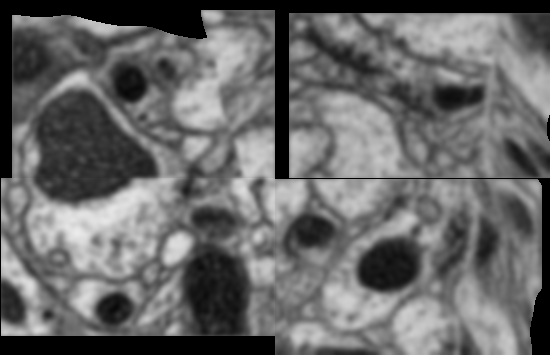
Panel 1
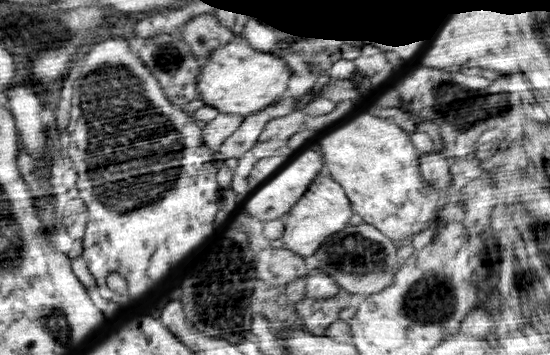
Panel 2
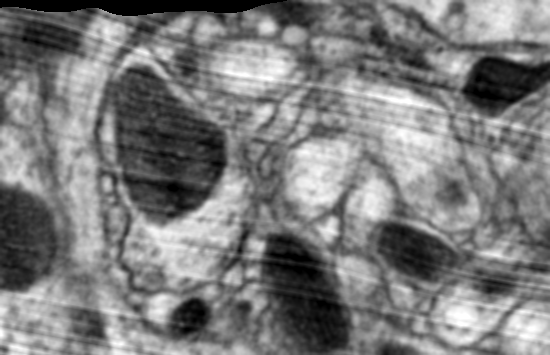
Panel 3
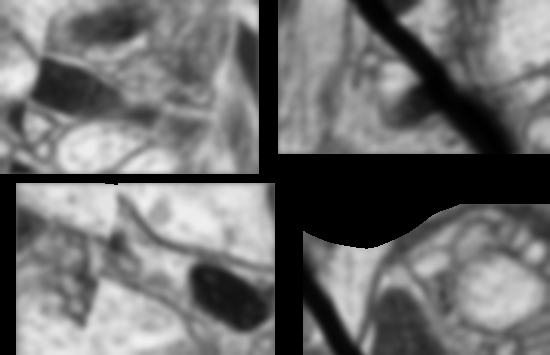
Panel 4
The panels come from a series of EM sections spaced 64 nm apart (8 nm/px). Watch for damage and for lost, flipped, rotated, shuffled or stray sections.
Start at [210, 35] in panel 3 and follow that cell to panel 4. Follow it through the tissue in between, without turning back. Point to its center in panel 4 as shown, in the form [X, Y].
[476, 237]

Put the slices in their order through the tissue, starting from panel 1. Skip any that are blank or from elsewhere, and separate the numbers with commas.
1, 2, 3, 4

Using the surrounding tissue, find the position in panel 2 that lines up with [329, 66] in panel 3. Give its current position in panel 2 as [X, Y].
[302, 99]

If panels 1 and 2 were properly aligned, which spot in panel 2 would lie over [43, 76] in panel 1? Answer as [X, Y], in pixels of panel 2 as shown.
[70, 49]

